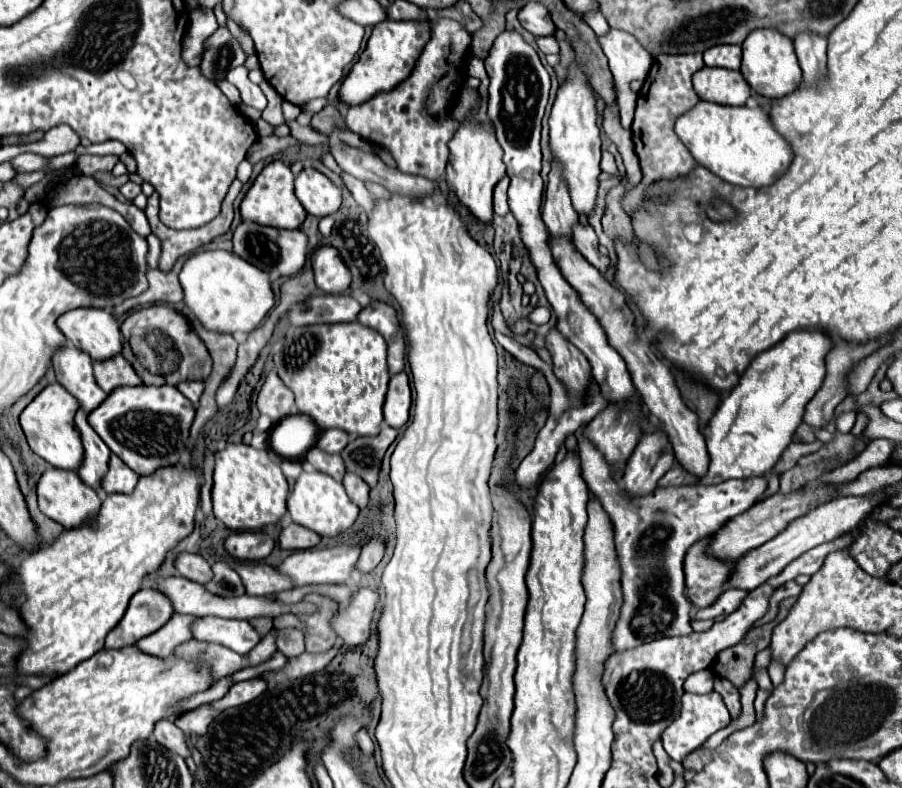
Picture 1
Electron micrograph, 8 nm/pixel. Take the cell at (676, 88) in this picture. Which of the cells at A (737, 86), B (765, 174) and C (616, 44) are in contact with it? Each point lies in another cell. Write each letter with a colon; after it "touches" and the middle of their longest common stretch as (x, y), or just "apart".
A: touches (692, 82)
B: touches (679, 137)
C: touches (634, 111)

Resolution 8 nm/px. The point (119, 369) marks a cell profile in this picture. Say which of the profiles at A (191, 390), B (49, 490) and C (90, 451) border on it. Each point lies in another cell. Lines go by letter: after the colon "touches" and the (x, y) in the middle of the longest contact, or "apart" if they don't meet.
A: apart
B: apart
C: apart

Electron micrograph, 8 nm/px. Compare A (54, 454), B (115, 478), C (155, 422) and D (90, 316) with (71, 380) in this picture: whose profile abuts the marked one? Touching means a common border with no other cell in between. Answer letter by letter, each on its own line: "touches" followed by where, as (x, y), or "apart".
A: touches (68, 391)
B: apart
C: touches (98, 405)
D: touches (80, 349)

